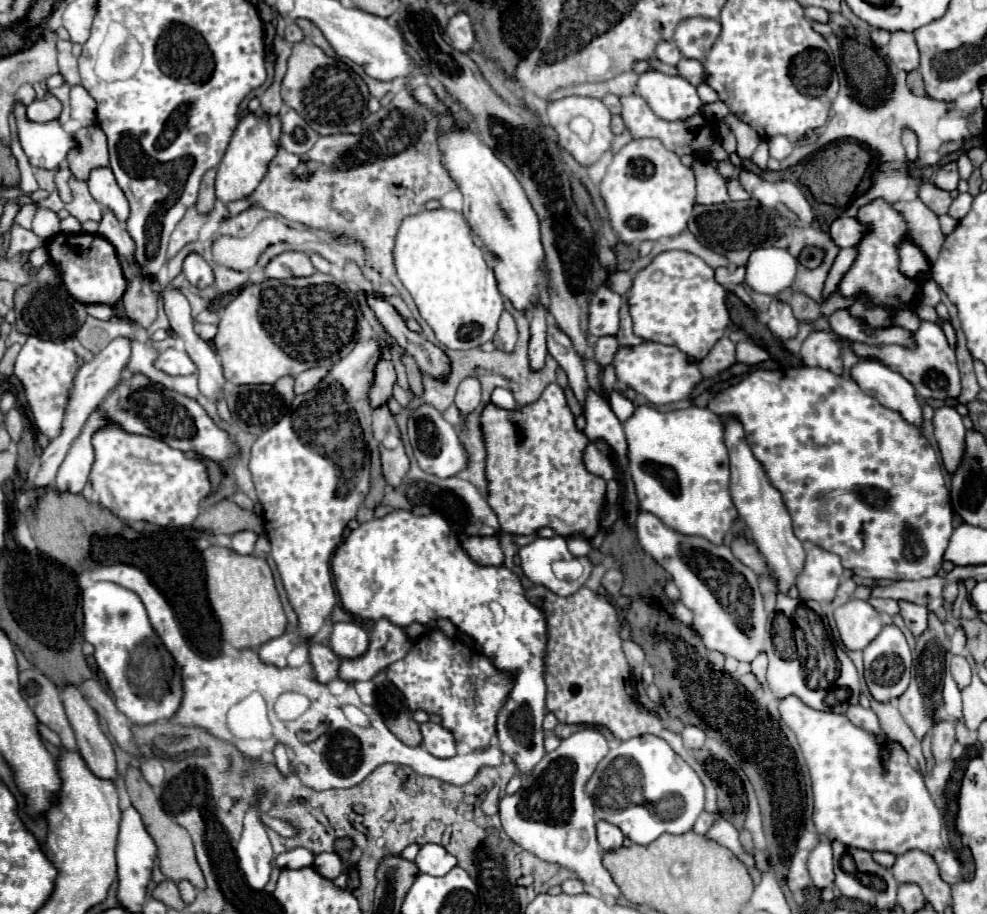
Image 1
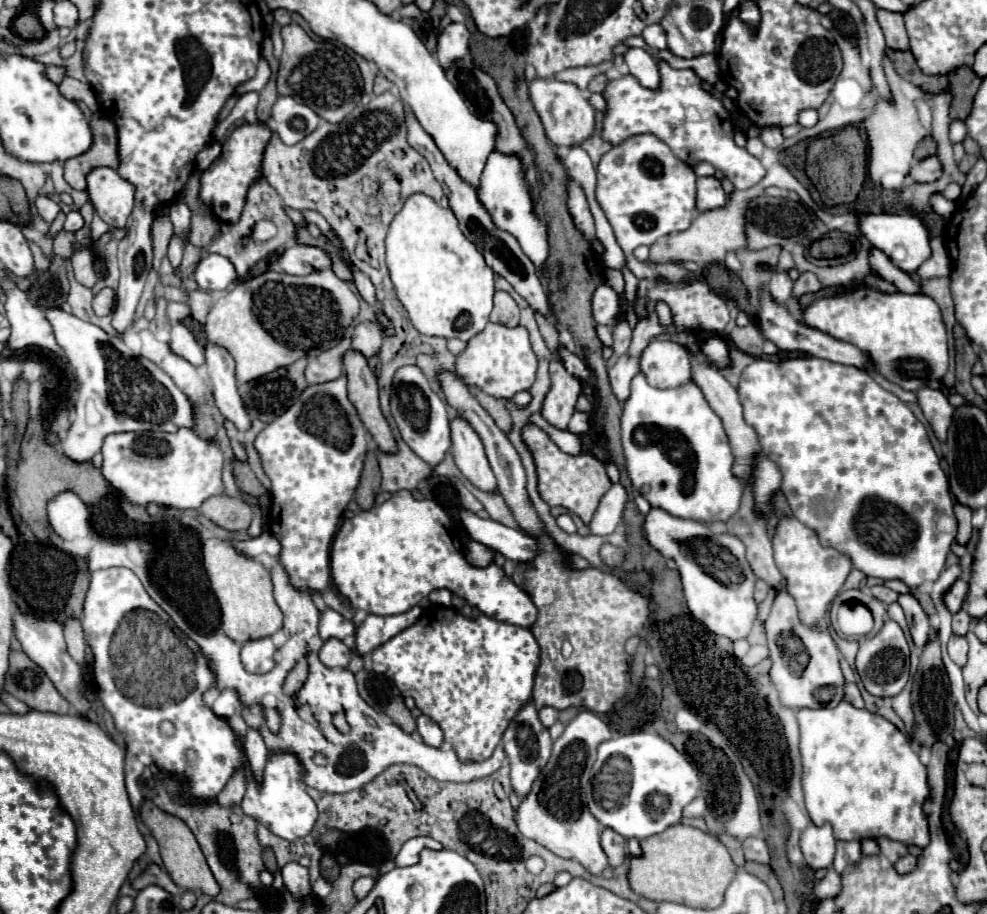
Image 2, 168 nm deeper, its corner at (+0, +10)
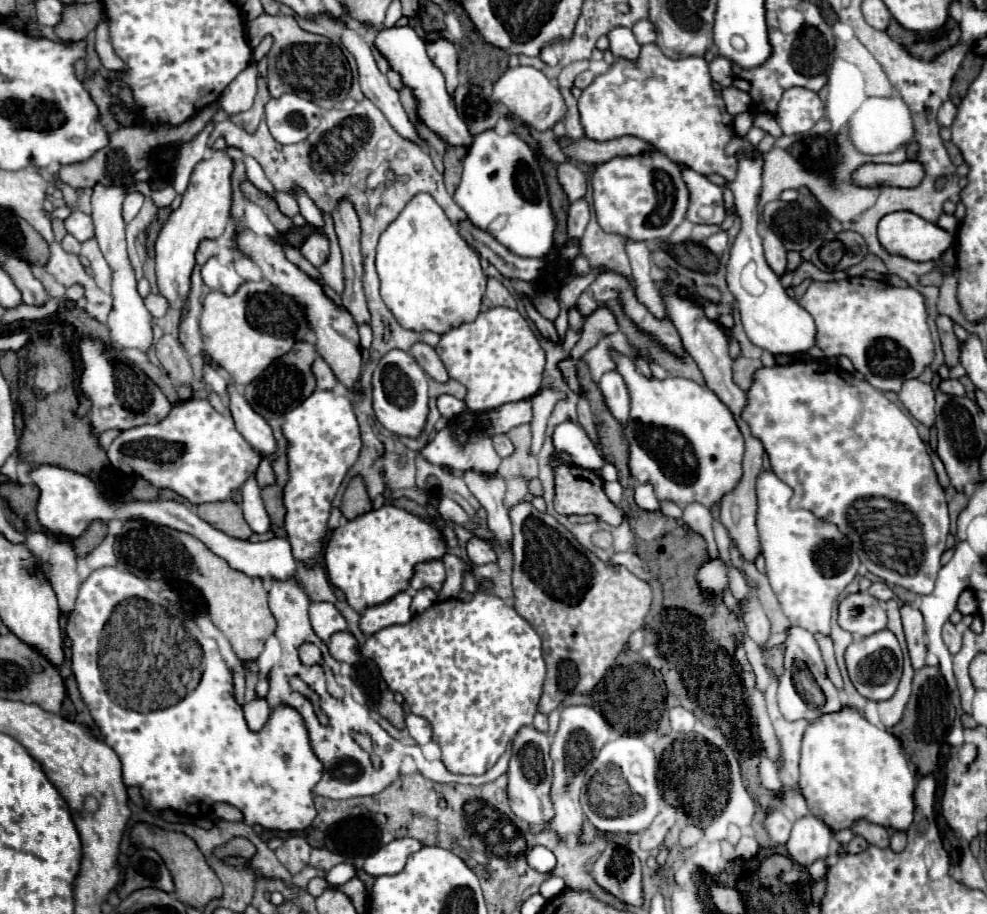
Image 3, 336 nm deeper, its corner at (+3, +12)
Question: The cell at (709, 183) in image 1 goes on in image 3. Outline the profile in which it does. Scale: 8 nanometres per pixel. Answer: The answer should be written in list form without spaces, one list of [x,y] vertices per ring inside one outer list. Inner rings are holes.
[[[683,167],[683,179],[691,193],[687,219],[691,223],[723,223],[727,215],[723,203],[723,189],[689,167]]]

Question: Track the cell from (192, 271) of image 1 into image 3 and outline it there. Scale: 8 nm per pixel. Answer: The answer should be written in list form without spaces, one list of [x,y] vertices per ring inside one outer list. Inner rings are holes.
[[[211,257],[201,267],[201,279],[207,287],[231,295],[245,279],[235,271],[233,263],[221,263],[219,257]]]

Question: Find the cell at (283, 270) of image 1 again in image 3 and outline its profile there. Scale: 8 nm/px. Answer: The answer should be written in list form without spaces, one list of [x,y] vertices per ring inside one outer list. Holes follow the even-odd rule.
[[[313,233],[303,245],[301,245],[301,253],[307,261],[311,261],[315,267],[321,267],[327,257],[329,257],[329,241],[325,235],[321,233]]]

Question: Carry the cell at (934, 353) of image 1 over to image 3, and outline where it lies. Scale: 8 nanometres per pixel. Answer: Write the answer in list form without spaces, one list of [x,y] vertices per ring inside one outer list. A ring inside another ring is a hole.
[[[847,277],[831,283],[811,283],[807,293],[799,299],[799,305],[815,319],[817,325],[817,347],[827,357],[845,355],[853,367],[877,389],[899,393],[901,385],[909,379],[917,379],[925,367],[935,359],[935,345],[927,325],[927,303],[925,297],[913,287],[893,287],[883,281],[867,277]]]

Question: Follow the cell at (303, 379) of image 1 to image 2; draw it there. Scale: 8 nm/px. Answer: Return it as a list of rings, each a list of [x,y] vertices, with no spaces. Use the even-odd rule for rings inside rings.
[[[352,327],[346,328],[336,347],[320,353],[318,357],[314,357],[308,363],[308,367],[306,367],[306,381],[310,385],[326,383],[326,381],[338,379],[342,375],[342,369],[344,369],[342,353],[344,353],[344,350],[348,350],[351,345],[352,332]]]

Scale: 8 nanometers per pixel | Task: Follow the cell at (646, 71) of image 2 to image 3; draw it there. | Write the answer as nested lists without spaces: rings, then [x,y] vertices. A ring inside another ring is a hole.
[[[617,27],[609,33],[609,49],[615,55],[615,59],[629,59],[629,61],[637,61],[641,45],[637,43],[635,35],[631,29],[627,27]]]

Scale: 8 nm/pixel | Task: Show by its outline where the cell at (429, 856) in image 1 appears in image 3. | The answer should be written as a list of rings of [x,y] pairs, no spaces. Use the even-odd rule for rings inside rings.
[[[411,837],[395,839],[391,843],[383,845],[381,849],[377,849],[373,855],[369,855],[363,863],[363,871],[367,871],[369,875],[375,875],[375,877],[399,873],[405,867],[409,853],[415,853],[421,847],[423,845]]]

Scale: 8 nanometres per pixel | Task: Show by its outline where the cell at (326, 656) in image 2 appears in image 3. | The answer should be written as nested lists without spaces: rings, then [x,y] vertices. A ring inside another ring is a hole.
[[[347,631],[345,633],[335,633],[329,639],[327,647],[329,647],[331,657],[337,659],[337,661],[343,661],[343,663],[351,663],[353,665],[361,657],[355,637],[351,633],[347,633]]]

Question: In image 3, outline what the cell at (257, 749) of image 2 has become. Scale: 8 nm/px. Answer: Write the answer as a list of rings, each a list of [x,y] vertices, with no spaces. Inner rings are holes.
[[[253,699],[251,703],[245,703],[243,713],[245,713],[245,721],[247,721],[249,729],[251,731],[261,731],[263,725],[267,723],[269,715],[271,715],[271,709],[269,709],[265,699]]]

